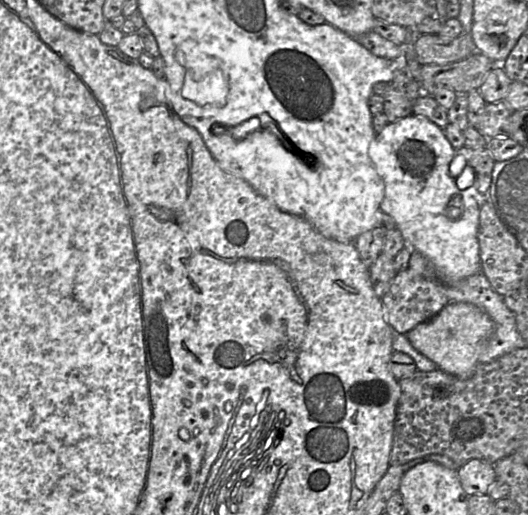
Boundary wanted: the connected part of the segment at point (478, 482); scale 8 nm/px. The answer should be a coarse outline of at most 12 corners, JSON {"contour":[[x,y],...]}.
{"contour":[[471,459],[457,469],[467,495],[488,494],[494,464]]}

